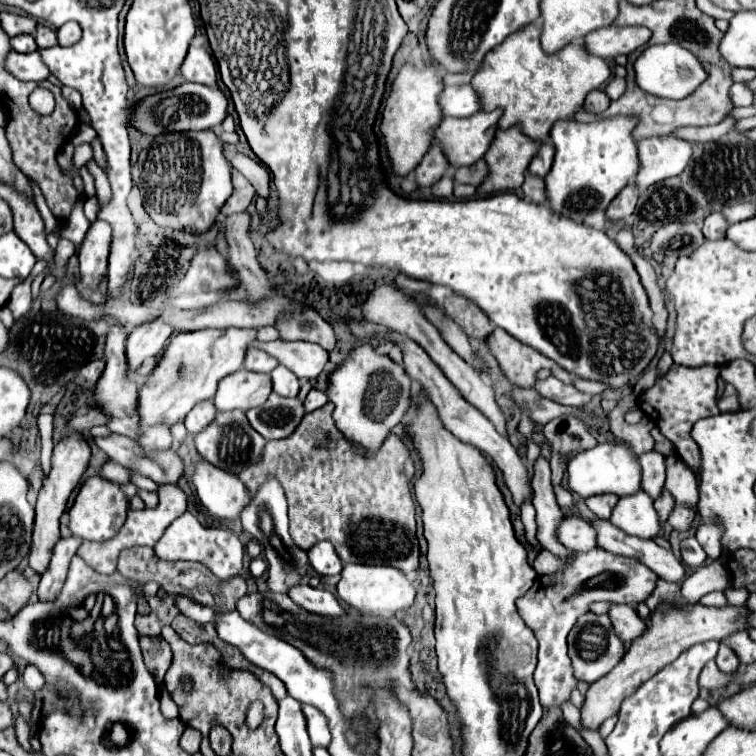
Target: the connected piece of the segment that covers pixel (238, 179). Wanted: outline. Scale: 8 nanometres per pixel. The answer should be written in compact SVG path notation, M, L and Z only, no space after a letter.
M233 169L233 195L227 199L221 213L225 217L229 217L233 213L243 213L243 211L247 211L253 197L255 197L255 189L251 187L251 183L239 171Z

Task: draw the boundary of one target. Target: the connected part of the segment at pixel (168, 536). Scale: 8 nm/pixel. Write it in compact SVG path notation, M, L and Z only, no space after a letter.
M185 513L181 517L177 517L167 531L163 533L163 537L157 541L154 546L155 555L158 558L167 559L167 561L199 561L203 563L209 571L215 574L219 582L228 580L227 578L242 577L247 580L251 577L244 570L243 558L245 555L245 545L241 543L241 539L227 529L213 529L213 527L203 527L197 517L193 517L191 513Z

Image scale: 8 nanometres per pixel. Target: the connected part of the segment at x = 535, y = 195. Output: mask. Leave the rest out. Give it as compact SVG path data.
M527 175L525 183L523 183L523 193L525 193L525 199L529 199L529 201L533 201L537 205L547 203L547 189L545 189L543 179L535 179L535 177Z

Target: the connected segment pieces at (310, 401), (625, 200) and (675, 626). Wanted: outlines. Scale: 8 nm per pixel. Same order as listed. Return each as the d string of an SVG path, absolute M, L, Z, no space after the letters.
M311 389L311 391L309 391L309 395L307 395L307 399L305 399L305 411L307 411L307 413L311 413L311 411L315 411L315 409L323 407L325 403L327 403L327 395L325 395L323 391Z
M629 183L627 187L623 187L623 191L609 203L607 207L607 219L627 219L633 215L637 199L639 199L639 189L635 183Z
M695 605L695 607L659 607L655 613L651 613L651 621L647 623L647 635L643 639L635 641L629 651L623 655L623 659L601 679L597 679L587 695L585 703L581 709L581 723L589 729L599 729L599 725L615 715L621 707L621 701L629 697L641 683L651 679L659 669L669 665L673 659L677 659L679 653L687 651L689 647L709 641L709 639L725 639L737 631L747 629L747 617L749 609L747 605L735 607L735 605L725 605L725 607L705 607L705 605Z

